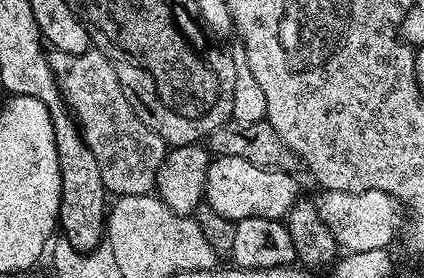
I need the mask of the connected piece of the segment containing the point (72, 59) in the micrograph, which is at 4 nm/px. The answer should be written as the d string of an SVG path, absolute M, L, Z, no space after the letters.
M52 50L48 52L48 61L56 76L56 85L60 87L63 103L80 128L84 144L90 146L90 154L94 154L94 159L98 162L98 170L102 170L102 182L105 189L113 197L149 195L156 187L158 170L164 165L166 145L162 137L154 134L154 130L150 130L150 126L146 126L146 122L142 122L142 118L134 114L111 62L95 50L82 54L66 54Z

